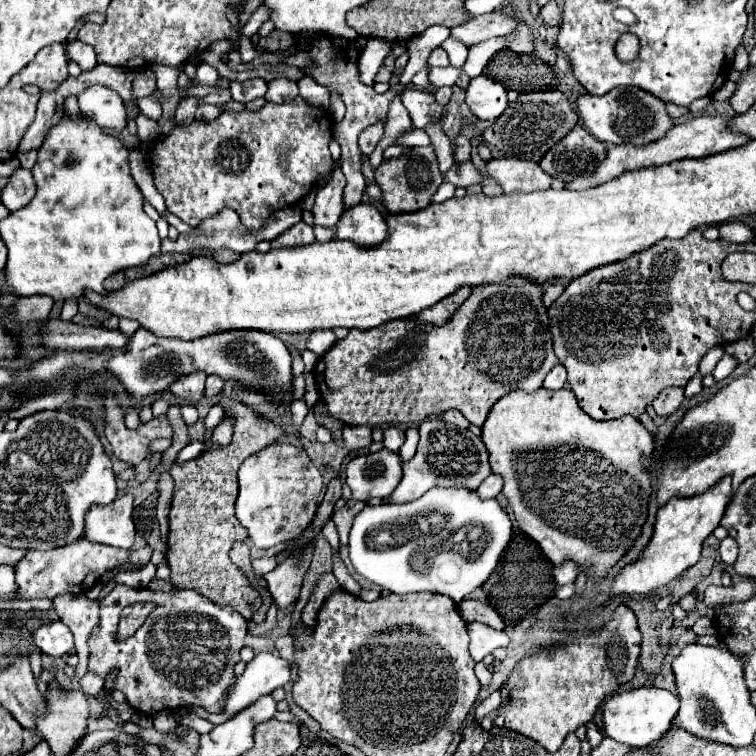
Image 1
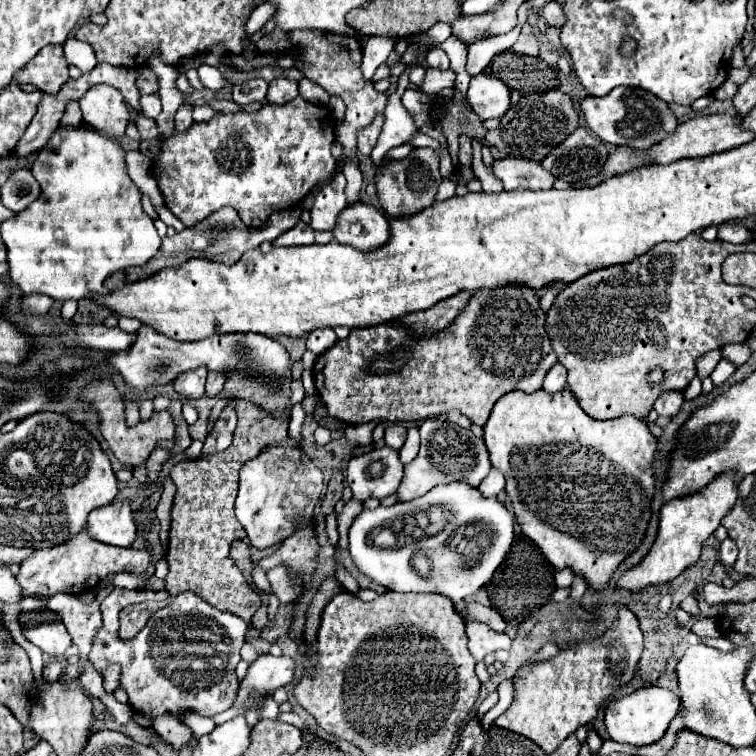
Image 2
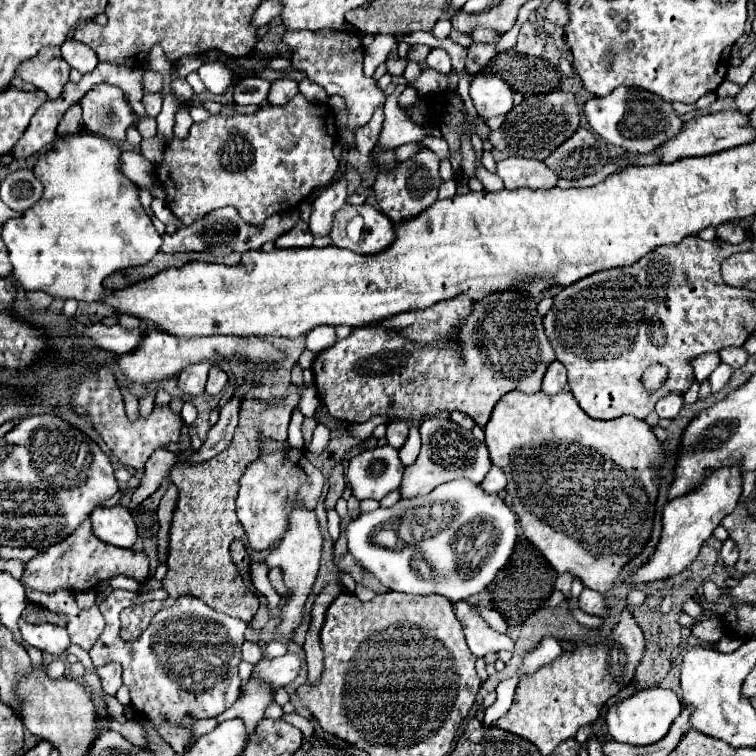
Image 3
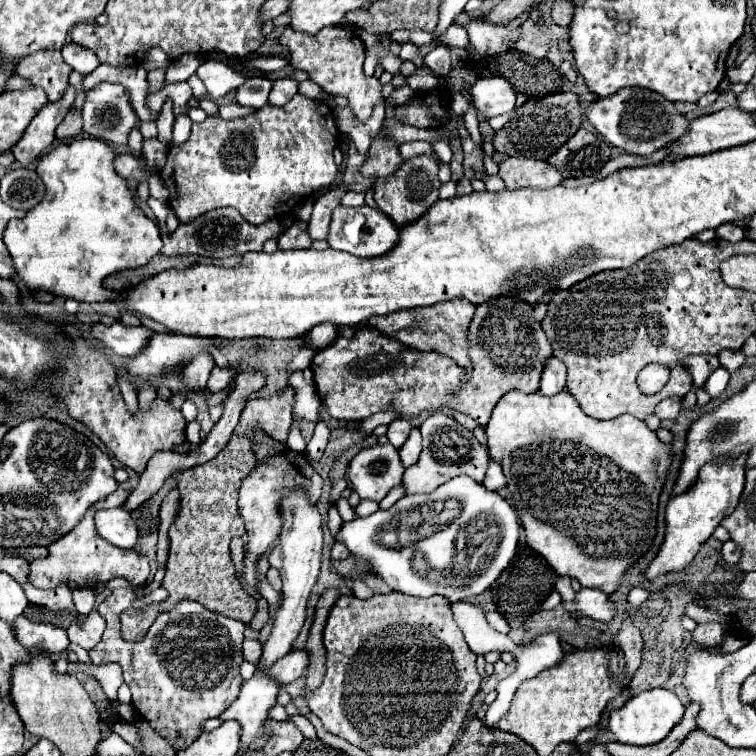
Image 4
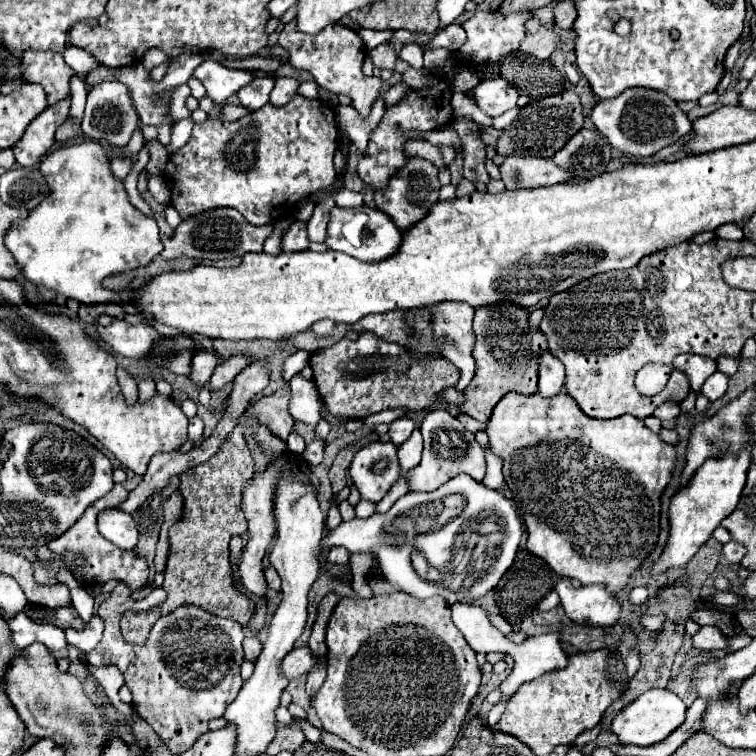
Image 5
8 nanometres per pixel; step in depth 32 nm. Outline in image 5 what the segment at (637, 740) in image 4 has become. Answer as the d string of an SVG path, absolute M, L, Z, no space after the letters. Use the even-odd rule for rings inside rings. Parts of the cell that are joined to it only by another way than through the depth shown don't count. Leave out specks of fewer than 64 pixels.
M648 690L640 694L632 704L628 704L622 712L614 716L612 732L618 736L620 744L636 744L636 746L652 746L662 742L668 734L672 734L686 718L686 704L670 690Z

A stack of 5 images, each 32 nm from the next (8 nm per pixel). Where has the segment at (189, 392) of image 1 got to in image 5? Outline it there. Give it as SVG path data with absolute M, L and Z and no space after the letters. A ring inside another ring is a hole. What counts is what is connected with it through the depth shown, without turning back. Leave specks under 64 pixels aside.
M200 348L200 350L196 352L196 356L192 358L190 380L192 380L194 384L198 384L198 386L204 386L204 384L210 380L210 376L212 376L216 364L218 364L216 352L214 352L212 348Z

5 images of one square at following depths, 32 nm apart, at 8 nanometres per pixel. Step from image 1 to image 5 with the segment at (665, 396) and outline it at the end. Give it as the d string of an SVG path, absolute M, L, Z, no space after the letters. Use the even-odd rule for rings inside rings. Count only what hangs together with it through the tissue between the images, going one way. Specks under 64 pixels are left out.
M664 402L660 408L656 408L652 412L652 416L660 418L660 420L674 420L678 414L680 414L680 406L672 404L672 402Z

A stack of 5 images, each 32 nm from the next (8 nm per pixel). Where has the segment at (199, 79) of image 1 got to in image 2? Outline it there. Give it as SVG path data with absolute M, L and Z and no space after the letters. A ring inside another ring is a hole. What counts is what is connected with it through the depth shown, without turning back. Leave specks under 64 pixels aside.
M202 64L200 68L197 69L198 74L200 74L200 80L205 87L210 88L210 90L219 91L228 82L226 82L226 76L218 70L218 66L208 66L208 64Z

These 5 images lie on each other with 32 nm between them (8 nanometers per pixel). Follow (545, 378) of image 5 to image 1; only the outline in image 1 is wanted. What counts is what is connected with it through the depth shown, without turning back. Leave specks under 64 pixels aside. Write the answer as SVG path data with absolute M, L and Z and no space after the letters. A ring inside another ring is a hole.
M556 364L548 372L548 376L544 380L544 388L548 388L548 390L560 390L560 388L564 388L564 384L566 384L566 370L560 364Z

